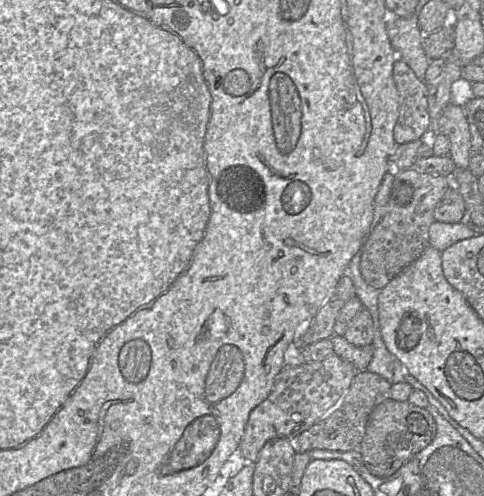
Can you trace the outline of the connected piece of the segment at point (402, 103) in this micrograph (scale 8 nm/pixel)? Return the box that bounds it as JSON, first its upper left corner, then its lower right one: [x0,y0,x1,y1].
[393,58,430,144]

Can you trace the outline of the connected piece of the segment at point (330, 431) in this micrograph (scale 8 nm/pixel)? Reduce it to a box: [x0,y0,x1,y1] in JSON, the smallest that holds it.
[293,371,392,452]

